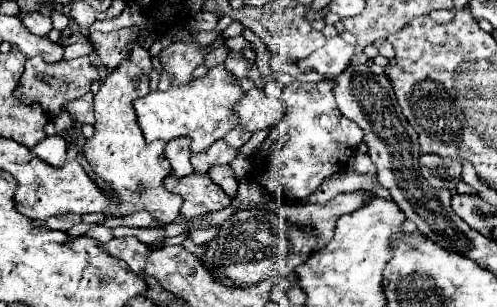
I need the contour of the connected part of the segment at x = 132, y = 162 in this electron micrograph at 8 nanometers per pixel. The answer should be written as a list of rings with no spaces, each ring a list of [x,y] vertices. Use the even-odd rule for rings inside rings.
[[[130,58],[122,60],[118,68],[114,68],[108,78],[102,82],[100,90],[94,96],[94,110],[96,110],[96,134],[94,138],[86,140],[82,146],[86,158],[92,162],[96,174],[102,178],[102,184],[106,190],[116,190],[118,206],[114,210],[114,216],[128,216],[132,212],[148,210],[160,226],[174,222],[174,218],[180,212],[182,196],[172,194],[164,188],[164,178],[170,174],[168,162],[160,162],[160,156],[164,154],[164,142],[152,142],[146,144],[142,130],[138,128],[138,118],[134,112],[132,102],[140,96],[146,96],[150,92],[150,80],[148,76],[132,62]]]

